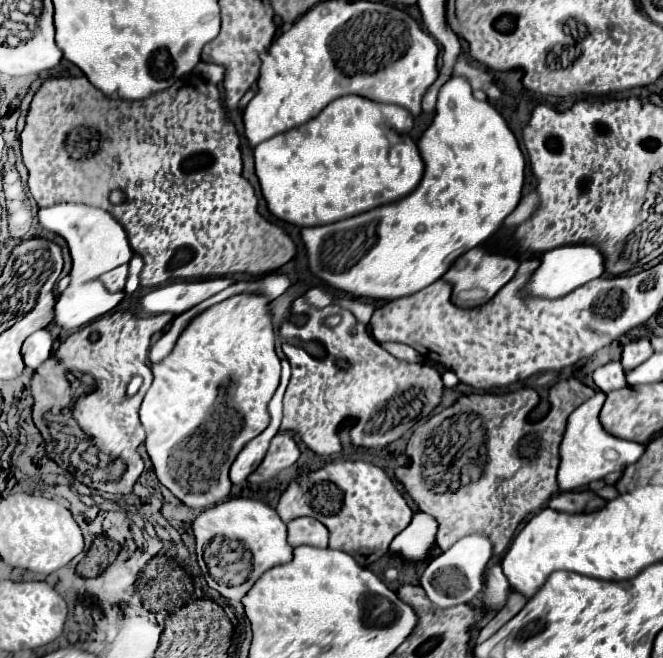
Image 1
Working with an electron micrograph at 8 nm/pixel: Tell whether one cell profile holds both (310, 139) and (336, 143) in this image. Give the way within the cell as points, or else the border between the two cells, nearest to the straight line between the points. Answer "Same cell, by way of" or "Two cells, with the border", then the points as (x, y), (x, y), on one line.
Same cell, by way of (323, 148)

